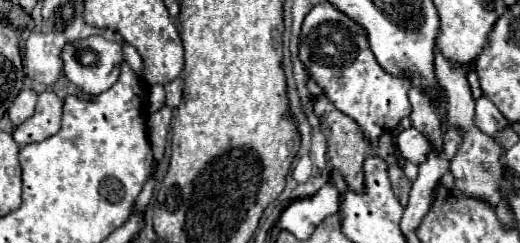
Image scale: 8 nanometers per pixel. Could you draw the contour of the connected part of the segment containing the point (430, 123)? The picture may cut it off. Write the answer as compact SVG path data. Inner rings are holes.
M412 87L408 91L408 99L412 103L412 113L410 113L412 127L418 129L422 135L426 135L432 141L436 151L440 151L443 145L442 129L440 129L442 123L436 117L432 101L424 95L420 87Z

